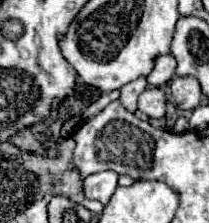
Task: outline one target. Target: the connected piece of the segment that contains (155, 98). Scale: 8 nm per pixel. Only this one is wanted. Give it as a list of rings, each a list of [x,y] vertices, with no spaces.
[[[148,87],[142,95],[140,95],[140,101],[138,101],[138,109],[144,111],[148,117],[154,117],[154,119],[160,119],[164,117],[166,113],[166,95],[162,89],[158,87]]]

